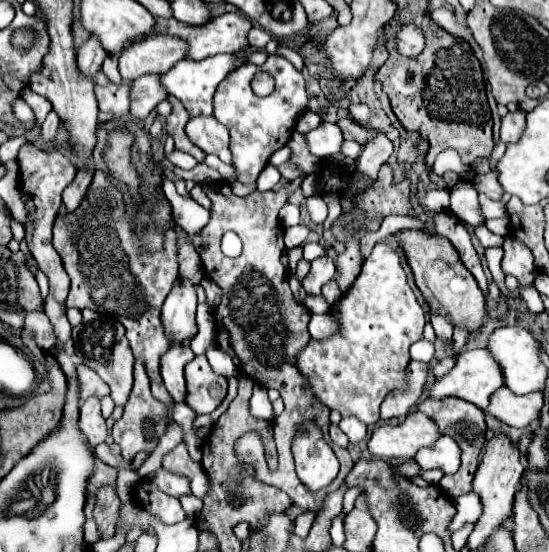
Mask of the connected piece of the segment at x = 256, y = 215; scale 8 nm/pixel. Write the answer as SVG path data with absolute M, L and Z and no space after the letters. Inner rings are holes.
M297 179L293 183L287 183L279 191L257 191L246 197L239 197L231 193L229 183L209 183L203 185L205 193L211 201L211 221L197 233L187 235L183 229L177 229L177 235L185 235L193 247L199 251L199 257L203 261L205 275L215 281L221 291L221 303L213 309L215 325L217 325L217 345L223 349L223 343L227 345L233 363L237 369L251 377L255 383L261 383L263 387L273 387L281 393L281 399L285 403L285 411L275 417L275 441L277 441L277 453L279 453L279 467L271 471L265 461L253 461L249 453L239 457L245 463L251 463L257 471L257 479L265 481L267 485L275 485L283 489L287 495L295 495L293 505L301 507L303 513L313 511L315 515L323 509L323 490L318 493L307 491L307 487L299 481L293 465L293 453L291 445L299 429L313 421L323 434L324 440L334 450L340 463L337 477L328 486L328 494L337 490L344 482L345 477L353 467L353 460L347 449L333 444L330 439L329 409L317 401L317 397L311 393L311 387L307 387L307 379L303 379L303 373L295 367L295 357L299 355L299 349L307 345L309 331L307 323L311 313L299 305L293 299L289 281L287 281L287 269L281 263L281 257L285 253L283 243L283 227L279 225L279 209L287 203L289 195L301 185L303 179ZM225 231L235 231L243 241L243 253L237 259L229 259L221 253L221 237Z

